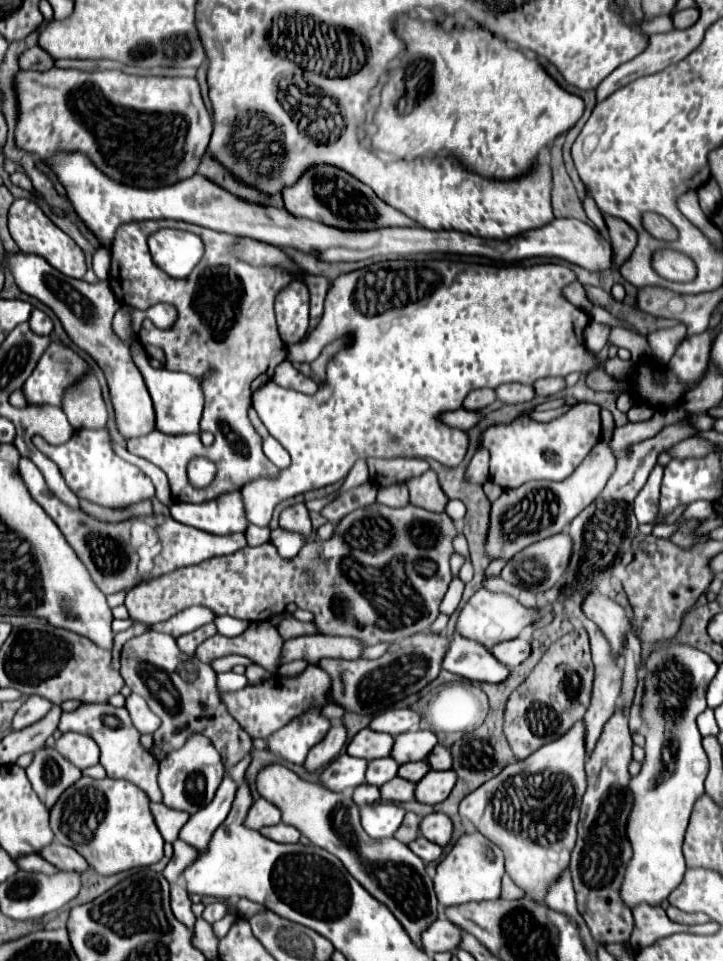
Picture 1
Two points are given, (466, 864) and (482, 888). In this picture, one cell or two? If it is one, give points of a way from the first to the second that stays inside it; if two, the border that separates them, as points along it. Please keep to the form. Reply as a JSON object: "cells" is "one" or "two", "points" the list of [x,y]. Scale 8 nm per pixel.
{"cells":"one","points":[[468,879]]}

